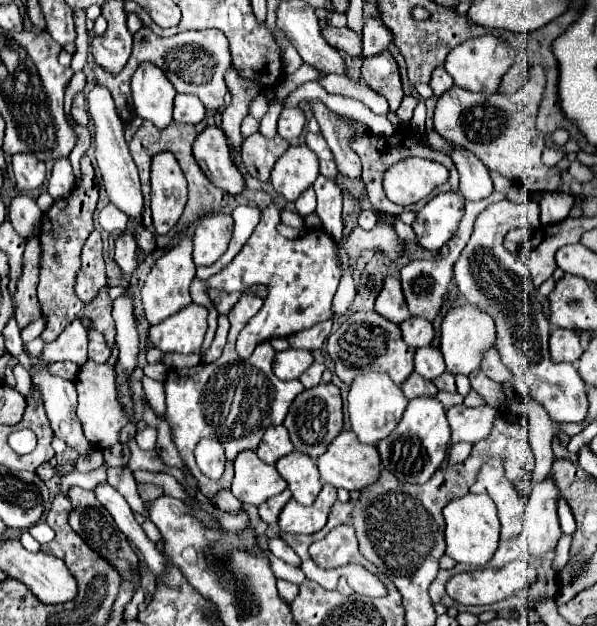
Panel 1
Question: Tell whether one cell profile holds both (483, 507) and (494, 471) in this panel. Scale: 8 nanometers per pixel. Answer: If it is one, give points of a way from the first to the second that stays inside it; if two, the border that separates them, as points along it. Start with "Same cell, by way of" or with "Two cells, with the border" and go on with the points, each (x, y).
Two cells, with the border (469, 492), (475, 494), (486, 494), (494, 502), (494, 505), (497, 509), (498, 519), (501, 523), (499, 538)

